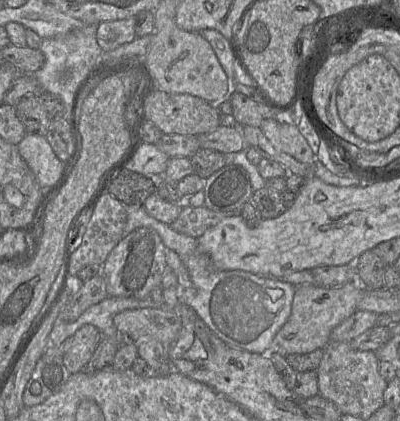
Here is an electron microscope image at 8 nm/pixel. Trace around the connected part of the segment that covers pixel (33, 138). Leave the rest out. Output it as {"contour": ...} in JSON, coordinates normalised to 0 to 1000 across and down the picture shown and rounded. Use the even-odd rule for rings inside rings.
{"contour":[[[65,316],[43,352],[105,451],[120,444],[133,451],[158,413],[163,387],[138,368],[115,328]]]}

